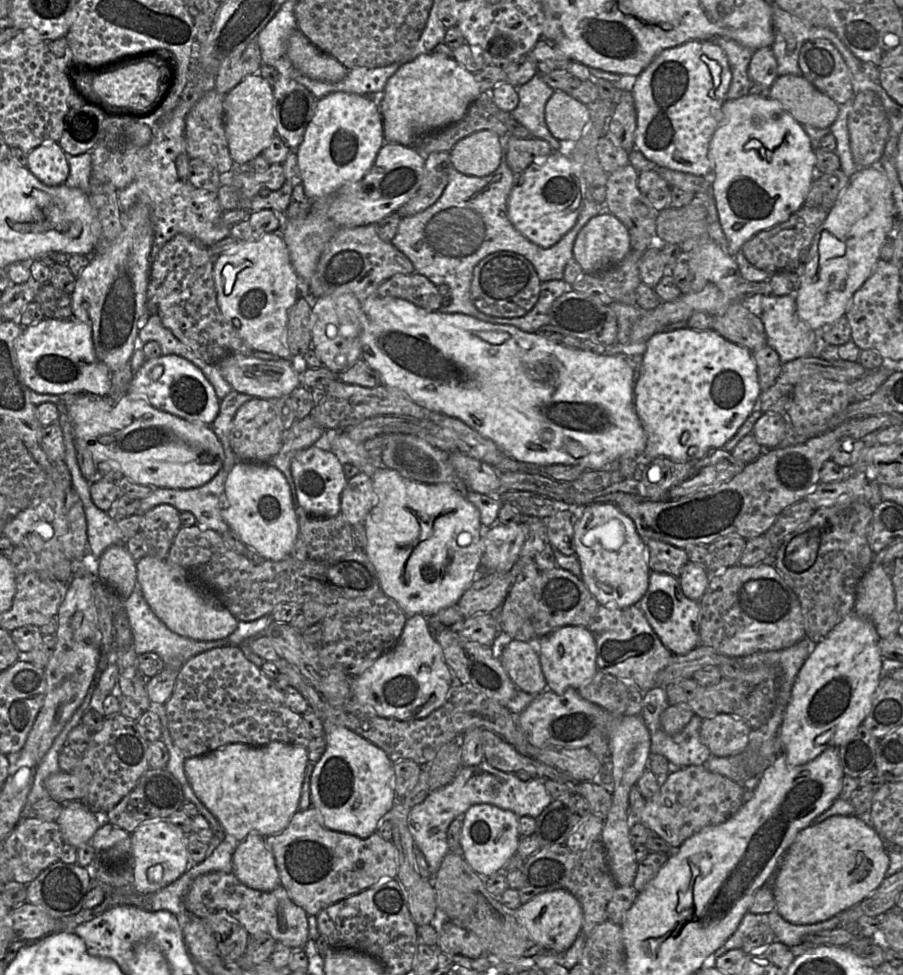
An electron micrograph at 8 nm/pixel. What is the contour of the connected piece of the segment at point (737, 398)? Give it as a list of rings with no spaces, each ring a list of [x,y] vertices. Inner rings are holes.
[[[684,328],[653,335],[646,342],[641,370],[634,384],[634,406],[647,437],[644,452],[637,456],[640,475],[644,467],[657,457],[687,462],[702,459],[711,450],[722,448],[754,411],[761,392],[752,352],[724,339],[714,330]],[[691,447],[697,447],[693,457],[688,452]]]

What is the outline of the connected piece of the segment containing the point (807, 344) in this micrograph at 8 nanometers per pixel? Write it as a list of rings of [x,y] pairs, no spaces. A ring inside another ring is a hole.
[[[756,294],[739,302],[760,318],[767,344],[777,352],[782,364],[802,357],[819,357],[824,346],[827,345],[822,340],[822,332],[816,333],[798,318],[795,294],[784,296]]]

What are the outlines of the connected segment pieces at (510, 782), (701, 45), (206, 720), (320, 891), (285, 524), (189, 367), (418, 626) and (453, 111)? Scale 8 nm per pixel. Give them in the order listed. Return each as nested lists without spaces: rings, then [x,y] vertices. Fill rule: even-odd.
[[[483,760],[475,766],[463,766],[450,784],[430,791],[421,804],[410,809],[408,828],[415,847],[425,856],[431,877],[436,875],[445,855],[449,852],[446,835],[449,825],[456,817],[465,814],[473,805],[491,804],[512,811],[517,817],[537,818],[553,801],[544,786],[544,780],[546,779],[533,778],[522,781],[515,774],[495,769]]]
[[[690,40],[663,50],[631,81],[637,119],[635,147],[660,166],[709,176],[710,142],[723,119],[722,106],[731,80],[728,58],[713,40]]]
[[[239,646],[218,647],[190,658],[179,670],[174,690],[165,703],[165,708],[169,733],[186,759],[207,754],[230,743],[264,746],[280,741],[308,748],[313,740],[302,715],[286,705],[282,691],[246,658]]]
[[[314,807],[297,811],[285,830],[277,835],[265,837],[265,840],[274,855],[280,885],[290,899],[308,915],[316,916],[326,907],[379,884],[384,879],[387,881],[396,878],[397,875],[397,849],[391,840],[384,840],[377,832],[362,839],[330,830],[324,825],[322,817]]]
[[[238,461],[234,465],[222,494],[221,515],[246,547],[255,548],[265,560],[281,561],[290,556],[299,537],[298,510],[293,505],[290,486],[283,473],[269,463]]]
[[[161,355],[145,360],[134,375],[128,395],[143,396],[153,407],[189,422],[211,425],[219,413],[220,401],[202,371],[178,355]]]
[[[416,614],[407,618],[394,647],[352,678],[352,697],[361,705],[372,708],[381,717],[397,720],[424,719],[444,704],[452,687],[452,674],[428,619]]]
[[[438,53],[420,54],[402,64],[381,93],[379,111],[385,142],[413,146],[420,135],[441,130],[462,119],[481,92],[474,74],[452,57]]]

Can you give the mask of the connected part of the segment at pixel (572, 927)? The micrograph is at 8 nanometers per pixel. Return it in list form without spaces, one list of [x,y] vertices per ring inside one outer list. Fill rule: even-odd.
[[[557,889],[540,893],[513,911],[529,940],[553,952],[565,953],[581,933],[584,921],[582,907],[570,892]]]

